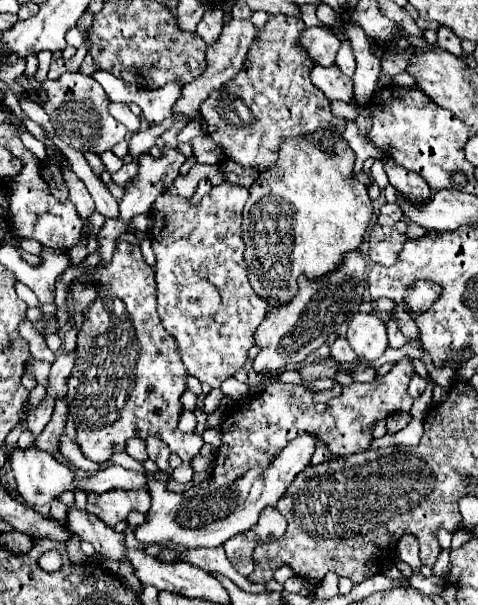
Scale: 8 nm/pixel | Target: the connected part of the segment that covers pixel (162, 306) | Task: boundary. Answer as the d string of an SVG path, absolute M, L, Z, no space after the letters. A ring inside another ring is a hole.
M236 184L212 186L210 194L200 204L188 204L188 198L162 192L152 204L152 228L148 238L156 254L156 284L158 284L158 314L164 328L174 336L178 356L186 366L188 374L198 378L210 388L234 376L236 370L248 360L248 350L254 344L254 332L262 324L268 304L250 286L248 264L244 260L244 240L240 238L242 208L248 198L248 190Z

